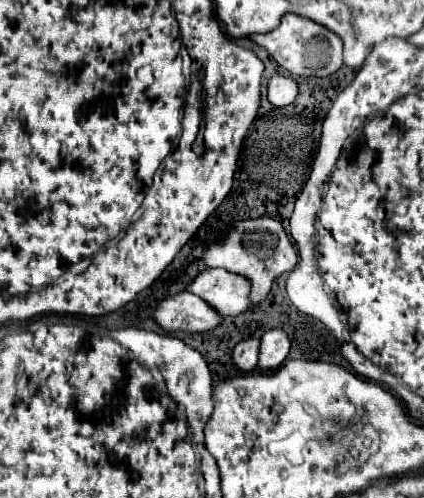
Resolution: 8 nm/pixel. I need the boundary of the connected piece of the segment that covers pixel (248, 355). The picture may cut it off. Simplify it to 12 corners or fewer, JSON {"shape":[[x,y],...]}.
{"shape":[[260,339],[240,341],[232,353],[242,371],[258,367]]}

